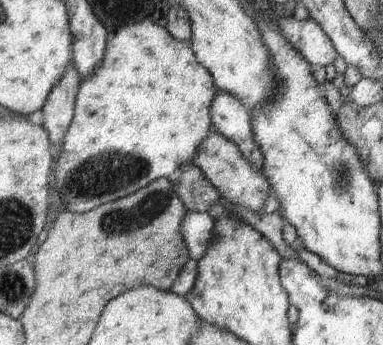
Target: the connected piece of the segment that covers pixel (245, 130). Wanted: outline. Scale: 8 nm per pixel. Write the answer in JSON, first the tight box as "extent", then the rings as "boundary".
{"extent":[210,91,263,171],"boundary":[[[221,91],[210,104],[210,117],[213,130],[231,139],[257,171],[262,170],[263,157],[259,145],[253,140],[251,112],[237,97]]]}

